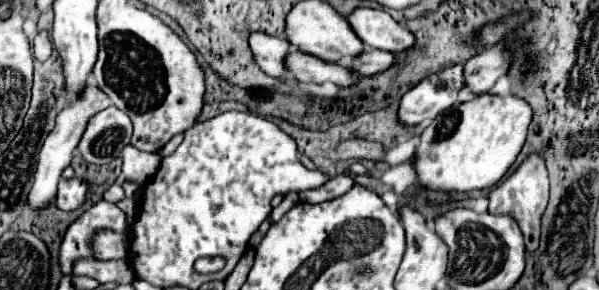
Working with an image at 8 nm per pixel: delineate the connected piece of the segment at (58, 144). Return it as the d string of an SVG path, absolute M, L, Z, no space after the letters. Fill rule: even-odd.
M89 85L89 87L85 87L85 91L71 105L65 107L65 111L61 111L57 115L57 125L49 133L49 137L45 139L45 143L43 143L43 147L39 151L39 161L37 161L37 169L35 169L35 183L33 183L33 189L29 191L29 199L27 199L27 205L31 209L37 209L39 211L39 209L47 209L51 203L55 203L59 177L61 177L63 169L71 163L71 159L73 159L71 153L77 147L77 143L79 143L79 139L81 139L81 135L83 135L89 119L95 113L103 111L105 107L109 107L109 105L111 105L109 97L101 89Z

